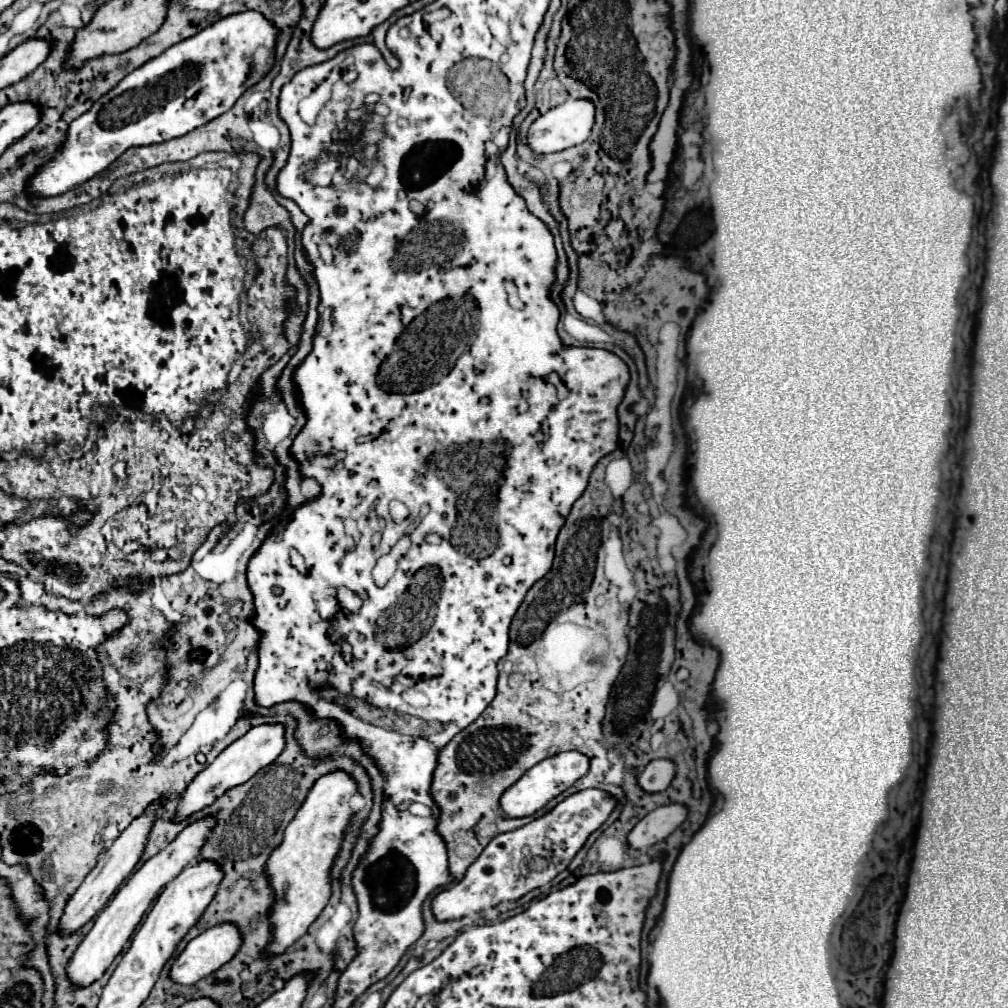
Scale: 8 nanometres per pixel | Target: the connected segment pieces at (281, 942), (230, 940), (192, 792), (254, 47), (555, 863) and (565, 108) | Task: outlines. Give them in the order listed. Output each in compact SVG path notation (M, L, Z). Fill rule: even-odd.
M338 771L320 777L298 809L296 817L288 823L282 843L272 851L272 857L268 857L264 875L268 877L268 885L274 893L274 903L268 907L272 937L266 945L264 957L282 955L288 947L292 947L300 937L306 935L308 927L326 907L330 899L330 867L340 849L344 829L354 813L348 801L356 793L356 781L348 773Z
M222 923L192 939L170 967L170 979L180 985L194 985L228 963L240 949L236 925Z
M258 725L252 727L244 737L236 739L230 747L226 747L216 759L214 763L210 763L204 771L200 771L190 785L186 787L186 791L182 793L182 797L178 797L174 811L172 811L172 821L182 823L186 819L190 819L192 815L196 815L198 811L202 811L204 807L212 805L220 795L224 795L228 789L246 783L248 779L252 779L260 769L264 769L266 765L274 763L276 757L282 753L284 749L284 727L282 725Z
M244 11L238 15L230 15L226 19L216 21L214 25L202 29L200 33L172 45L160 57L146 61L140 69L128 73L116 87L112 87L104 97L100 97L88 113L76 117L66 131L66 139L56 147L50 159L28 179L24 193L30 197L54 197L62 195L94 175L102 173L112 161L124 155L132 147L162 143L180 135L194 131L200 125L216 119L218 115L226 113L238 97L258 83L266 71L274 63L274 41L276 41L276 27L256 11Z
M584 789L580 793L566 797L548 815L538 817L516 831L494 837L488 843L488 847L480 853L480 857L468 867L462 881L440 891L434 897L432 913L434 913L436 921L462 919L470 913L496 907L504 901L516 901L526 895L528 891L546 885L560 871L564 871L568 867L568 863L582 849L582 845L586 843L590 833L594 833L608 819L612 809L614 809L614 799L608 793L604 793L600 789ZM524 855L530 855L530 857L522 859ZM514 861L518 863L518 871L514 871L514 867L510 867ZM514 873L518 873L518 879Z
M568 99L562 105L556 105L548 113L540 115L528 129L528 147L538 155L548 155L556 151L564 151L568 147L580 145L588 139L594 125L594 105L590 101L574 101Z

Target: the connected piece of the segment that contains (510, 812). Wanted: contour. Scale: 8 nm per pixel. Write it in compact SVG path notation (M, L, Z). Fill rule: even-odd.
M568 751L560 753L554 757L548 757L528 769L512 787L508 787L502 797L500 797L500 811L504 813L506 819L516 819L516 817L528 817L546 807L552 799L556 799L560 793L564 793L570 785L574 785L576 779L580 779L588 771L588 757L578 753L578 751Z

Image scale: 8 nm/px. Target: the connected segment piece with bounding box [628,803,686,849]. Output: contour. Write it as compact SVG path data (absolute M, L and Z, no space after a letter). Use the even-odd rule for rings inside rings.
M664 805L648 813L636 827L628 833L628 845L632 849L646 849L654 843L664 841L682 821L686 819L684 805Z

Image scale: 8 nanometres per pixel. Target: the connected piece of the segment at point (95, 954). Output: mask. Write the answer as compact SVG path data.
M206 817L206 819L200 819L192 825L188 825L170 845L166 845L158 855L148 859L134 875L128 877L124 887L120 887L118 893L110 899L110 903L98 913L98 917L94 919L94 927L86 933L86 939L78 945L78 949L74 951L74 955L66 967L68 979L74 987L78 987L78 989L90 987L94 981L98 981L106 973L106 969L112 965L116 955L120 955L120 951L132 937L134 929L142 921L142 917L144 917L146 909L150 907L152 899L156 897L156 893L166 883L170 883L174 877L178 877L180 871L198 857L204 841L206 841L206 835L210 833L212 827L214 827L214 817Z

